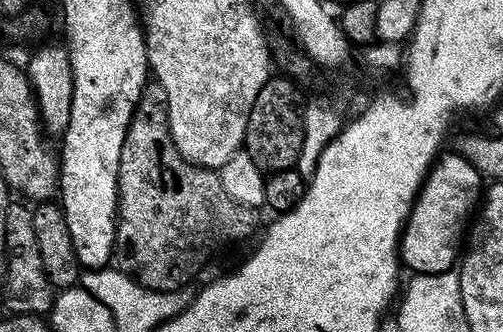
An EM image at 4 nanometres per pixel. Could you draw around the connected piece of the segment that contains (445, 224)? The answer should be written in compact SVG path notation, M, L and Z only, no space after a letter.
M459 155L452 156L442 156L430 169L429 176L421 186L421 192L417 194L413 209L403 226L399 257L404 268L406 265L407 268L413 269L409 271L414 274L447 273L454 268L462 248L461 236L464 233L466 236L467 226L483 197L483 178L480 171L471 167L467 159Z

